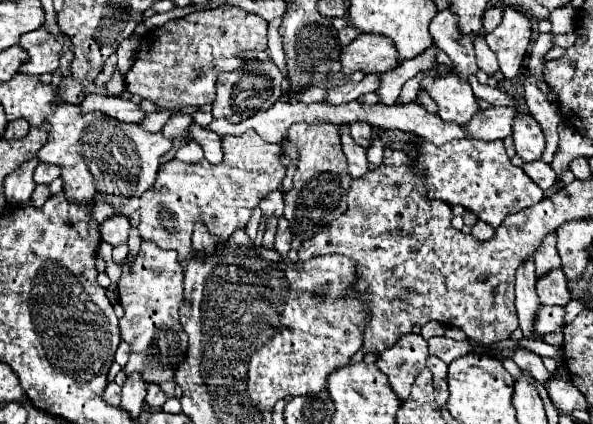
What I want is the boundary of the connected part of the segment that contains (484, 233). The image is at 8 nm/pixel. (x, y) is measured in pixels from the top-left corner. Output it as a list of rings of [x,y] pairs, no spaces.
[[[478,221],[478,223],[472,227],[472,237],[474,237],[474,239],[478,239],[478,241],[488,241],[488,239],[492,239],[492,237],[494,237],[494,229],[492,229],[492,227],[488,227],[486,223]]]

